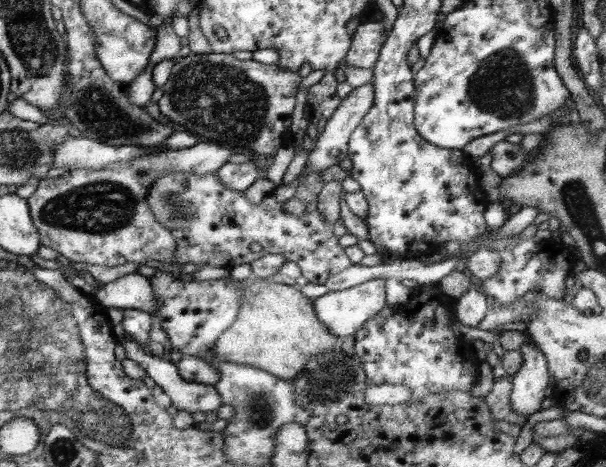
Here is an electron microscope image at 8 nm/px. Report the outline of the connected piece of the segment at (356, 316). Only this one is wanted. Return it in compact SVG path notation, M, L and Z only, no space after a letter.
M384 278L372 279L343 291L329 291L315 299L317 317L339 339L355 334L385 307L387 307L387 281Z

